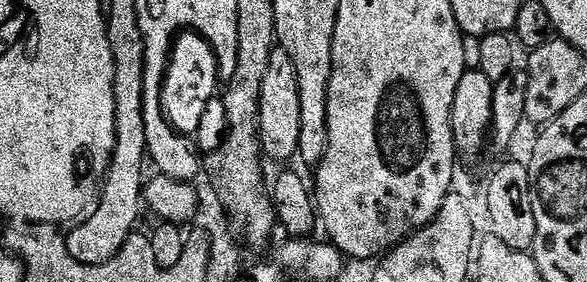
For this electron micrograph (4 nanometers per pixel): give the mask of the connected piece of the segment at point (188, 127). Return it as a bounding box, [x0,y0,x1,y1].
[157,25,227,156]

